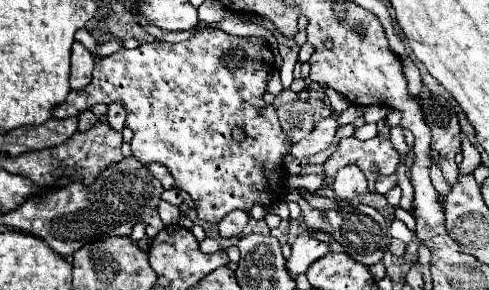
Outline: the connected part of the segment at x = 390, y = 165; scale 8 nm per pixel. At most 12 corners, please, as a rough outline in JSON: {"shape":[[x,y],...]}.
{"shape":[[388,126],[374,138],[342,138],[324,162],[324,186],[342,166],[356,164],[374,192],[372,164],[394,174],[398,152]]}

